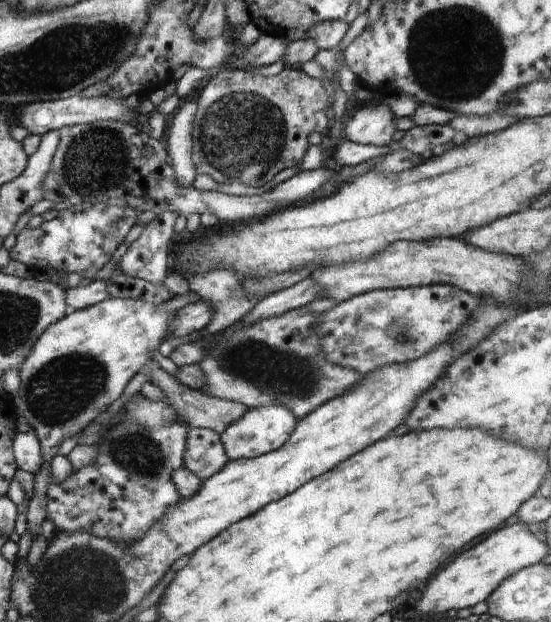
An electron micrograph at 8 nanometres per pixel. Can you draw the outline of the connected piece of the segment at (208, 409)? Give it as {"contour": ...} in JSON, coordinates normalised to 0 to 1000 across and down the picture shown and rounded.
{"contour":[[[272,579],[260,590],[260,596],[269,603],[270,613],[296,627],[314,659],[339,678],[343,688],[379,690],[399,699],[412,686],[432,677],[452,658],[437,648],[425,648],[417,643],[381,637],[365,627],[339,624],[321,608],[296,595],[279,579]]]}

